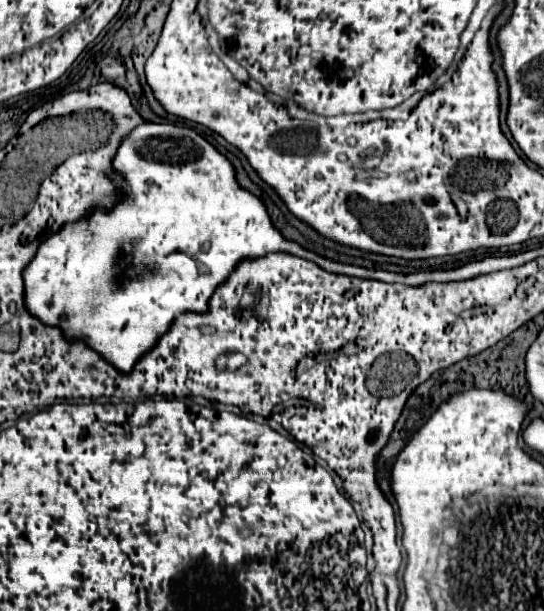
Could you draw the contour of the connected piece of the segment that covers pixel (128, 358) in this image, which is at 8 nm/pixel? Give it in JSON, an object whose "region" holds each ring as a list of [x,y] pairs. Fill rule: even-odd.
{"region":[[[145,123],[137,127],[121,145],[121,151],[117,151],[117,171],[129,179],[129,183],[125,183],[129,199],[125,199],[113,215],[97,215],[89,227],[85,227],[85,223],[69,223],[69,227],[63,227],[57,235],[41,243],[33,263],[25,269],[25,307],[43,323],[61,325],[69,335],[81,335],[89,347],[101,351],[119,371],[129,371],[129,367],[157,343],[157,335],[165,333],[173,315],[181,311],[203,313],[217,283],[225,281],[225,275],[229,275],[243,257],[289,251],[315,261],[331,273],[365,275],[365,267],[321,257],[285,239],[271,223],[263,201],[239,185],[229,157],[219,153],[191,127],[173,123]],[[123,271],[129,271],[125,279],[121,277]]]}

